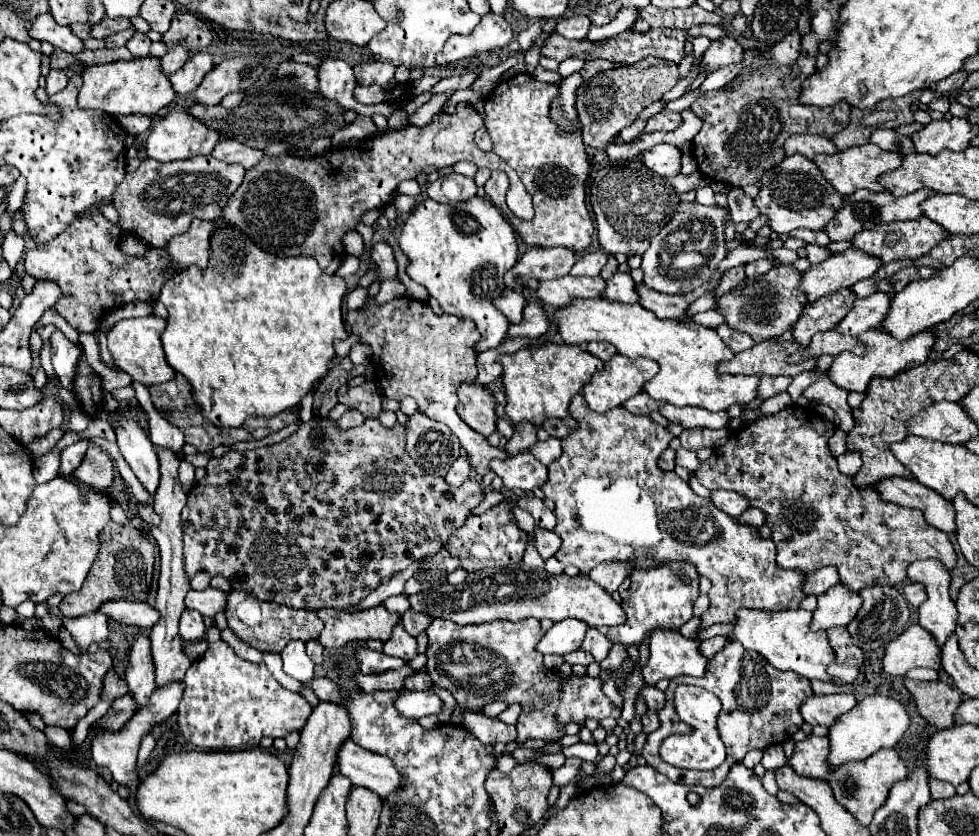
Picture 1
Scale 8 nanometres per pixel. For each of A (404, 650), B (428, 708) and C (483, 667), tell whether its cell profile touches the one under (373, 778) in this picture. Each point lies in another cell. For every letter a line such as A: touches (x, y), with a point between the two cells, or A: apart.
A: apart
B: apart
C: apart

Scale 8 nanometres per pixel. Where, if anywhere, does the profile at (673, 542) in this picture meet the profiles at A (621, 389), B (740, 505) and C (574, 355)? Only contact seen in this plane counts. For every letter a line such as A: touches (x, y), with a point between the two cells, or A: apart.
A: touches (594, 410)
B: touches (719, 509)
C: touches (569, 402)

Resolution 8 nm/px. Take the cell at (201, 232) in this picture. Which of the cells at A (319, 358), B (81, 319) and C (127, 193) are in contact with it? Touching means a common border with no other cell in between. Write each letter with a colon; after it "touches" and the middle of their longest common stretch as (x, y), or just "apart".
A: touches (209, 252)
B: touches (169, 256)
C: touches (187, 228)

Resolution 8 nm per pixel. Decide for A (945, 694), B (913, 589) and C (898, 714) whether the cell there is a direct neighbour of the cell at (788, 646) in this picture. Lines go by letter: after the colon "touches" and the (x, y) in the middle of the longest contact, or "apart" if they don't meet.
A: apart
B: apart
C: apart

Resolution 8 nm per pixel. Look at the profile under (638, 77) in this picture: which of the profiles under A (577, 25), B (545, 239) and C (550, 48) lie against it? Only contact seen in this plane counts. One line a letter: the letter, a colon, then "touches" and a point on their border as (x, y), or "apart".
A: apart
B: touches (583, 142)
C: touches (648, 57)

